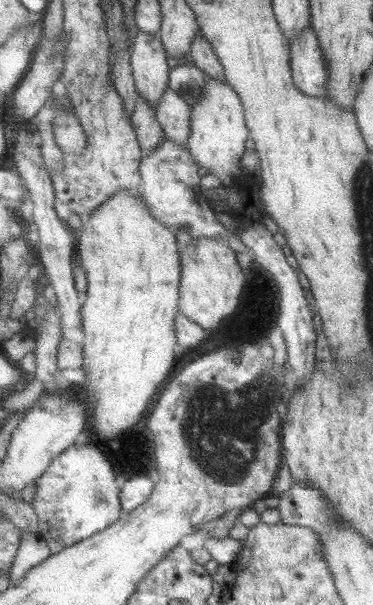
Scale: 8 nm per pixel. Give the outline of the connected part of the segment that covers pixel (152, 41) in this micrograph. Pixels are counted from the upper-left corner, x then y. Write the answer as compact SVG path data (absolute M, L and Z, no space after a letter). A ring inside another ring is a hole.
M141 30L132 50L132 64L139 94L152 106L159 107L171 88L169 51L160 34L152 36Z

